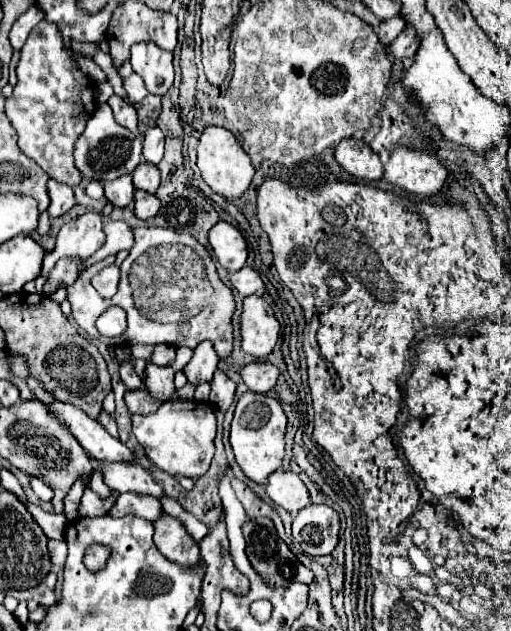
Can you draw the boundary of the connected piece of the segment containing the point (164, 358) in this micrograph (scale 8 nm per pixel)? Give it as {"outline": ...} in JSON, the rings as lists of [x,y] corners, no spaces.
{"outline":[[[158,344],[158,346],[154,348],[152,362],[154,362],[156,366],[168,366],[172,360],[174,360],[174,348],[172,348],[172,346]]]}

